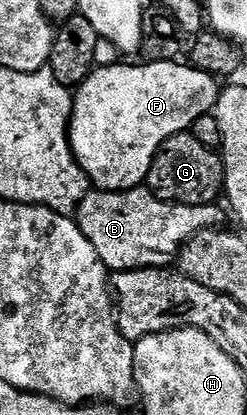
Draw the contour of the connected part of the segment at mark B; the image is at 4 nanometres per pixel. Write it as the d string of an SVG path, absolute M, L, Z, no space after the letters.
M140 186L124 192L88 191L79 204L79 229L93 242L104 266L112 273L138 268L165 268L174 265L183 247L198 232L218 229L224 222L218 203L173 204L162 200L150 188Z

